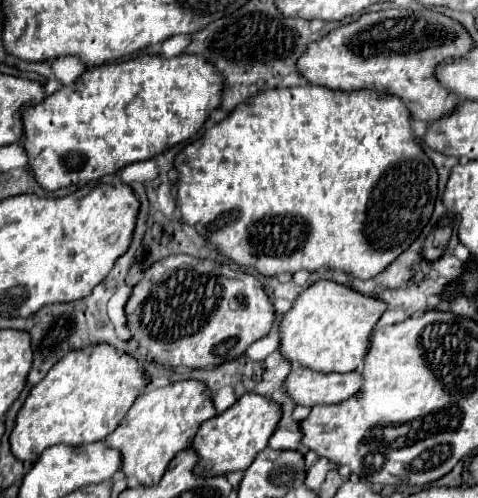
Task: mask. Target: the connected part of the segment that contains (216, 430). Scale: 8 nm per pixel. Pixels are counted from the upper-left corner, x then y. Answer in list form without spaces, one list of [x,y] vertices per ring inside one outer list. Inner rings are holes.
[[[244,394],[226,412],[216,414],[198,428],[192,442],[192,448],[198,454],[198,464],[194,472],[204,478],[244,472],[250,462],[254,462],[256,454],[266,448],[268,438],[276,430],[278,420],[280,406],[276,402],[266,402],[266,398],[258,398],[256,394]]]

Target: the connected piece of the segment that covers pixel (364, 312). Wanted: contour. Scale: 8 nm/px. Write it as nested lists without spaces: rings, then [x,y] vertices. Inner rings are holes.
[[[318,280],[302,290],[292,308],[284,314],[278,326],[280,354],[314,372],[352,372],[362,364],[372,328],[384,310],[386,304],[382,300],[368,298],[330,280]]]

